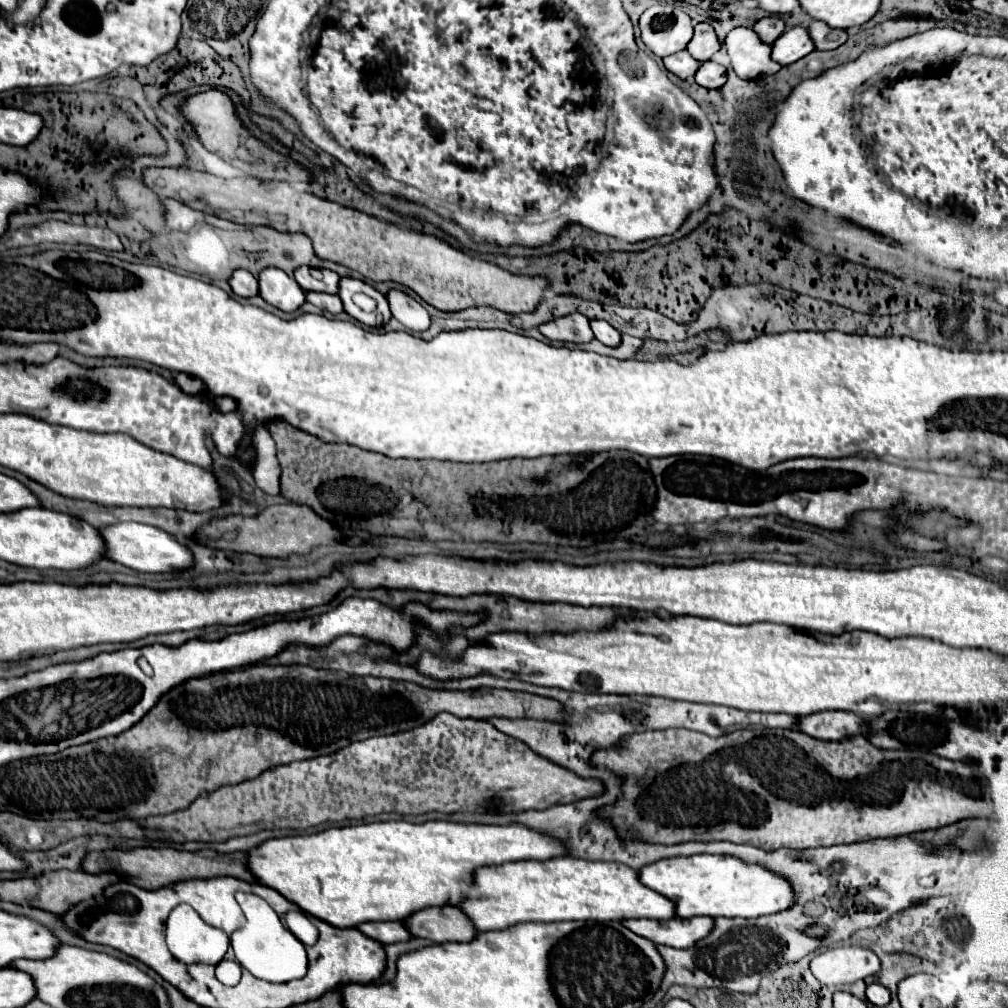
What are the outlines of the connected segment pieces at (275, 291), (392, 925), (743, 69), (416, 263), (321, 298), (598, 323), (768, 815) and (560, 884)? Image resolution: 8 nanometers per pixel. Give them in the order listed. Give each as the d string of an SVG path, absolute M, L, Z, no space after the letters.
M267 269L259 273L259 295L281 311L295 311L305 303L303 289L283 271Z
M389 921L389 923L363 923L357 927L371 939L379 939L381 943L399 943L413 939L411 931L401 921Z
M749 27L733 29L725 39L725 47L731 65L741 79L775 75L781 69L781 65L771 59L771 45L765 45Z
M147 167L143 169L143 183L157 195L163 197L173 197L191 209L211 213L241 225L271 225L279 231L299 231L305 233L313 241L315 255L325 261L335 261L339 265L345 265L349 269L359 271L363 277L371 281L395 281L401 285L411 287L423 301L433 305L435 309L441 311L459 311L467 309L471 305L487 305L495 307L499 311L507 313L523 313L523 311L535 311L537 305L543 299L545 289L549 287L549 279L543 275L519 275L511 273L509 269L471 257L469 253L449 245L447 241L427 235L421 231L413 231L407 227L393 225L389 221L381 221L377 217L365 215L357 209L349 209L325 199L319 199L311 193L299 193L295 191L289 183L273 181L273 183L263 183L253 177L233 177L233 179L223 179L205 171L193 171L187 167Z
M307 293L307 301L311 301L313 305L317 305L319 309L323 311L329 311L333 315L341 313L343 311L343 305L341 305L341 299L337 295L329 295L329 293Z
M593 319L593 321L591 321L591 329L593 329L593 335L595 335L601 343L605 343L605 345L617 347L619 341L621 341L621 333L617 333L607 321Z
M689 729L645 731L645 733L633 733L631 737L625 737L621 741L621 745L615 749L595 751L593 765L609 767L611 771L615 771L617 775L621 775L625 779L621 799L611 807L603 807L599 811L599 815L609 819L611 823L615 823L615 829L621 833L621 837L633 837L633 839L643 839L649 843L663 843L663 845L677 845L677 843L685 843L685 841L703 841L703 843L731 841L731 843L755 845L765 851L775 851L781 847L791 847L791 849L831 847L831 845L841 845L841 843L869 841L869 839L877 839L877 837L899 837L899 835L909 835L909 833L917 833L917 831L953 825L961 819L991 815L991 799L989 799L987 783L985 783L985 779L979 779L967 763L943 759L939 755L923 753L923 751L877 749L865 737L859 737L859 735L853 739L847 739L847 741L831 743L831 741L821 741L821 739L815 739L807 733L793 731L793 729L743 729L743 731L727 733L723 737L709 737L705 733L697 733L697 731L689 731Z
M555 857L549 861L517 861L475 871L467 899L459 905L479 931L499 931L519 923L553 921L621 921L675 917L675 903L641 883L639 871L623 863Z

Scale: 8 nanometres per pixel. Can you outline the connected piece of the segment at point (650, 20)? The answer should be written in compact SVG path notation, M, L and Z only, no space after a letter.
M653 5L641 19L641 39L657 55L667 57L683 51L693 37L693 23L687 13L673 5Z

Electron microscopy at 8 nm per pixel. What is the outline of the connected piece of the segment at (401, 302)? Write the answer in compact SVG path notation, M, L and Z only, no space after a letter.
M389 289L389 293L385 297L387 297L387 303L389 303L393 317L399 323L403 323L407 329L417 331L417 333L429 329L427 309L419 301L415 301L411 295L407 295L401 289Z

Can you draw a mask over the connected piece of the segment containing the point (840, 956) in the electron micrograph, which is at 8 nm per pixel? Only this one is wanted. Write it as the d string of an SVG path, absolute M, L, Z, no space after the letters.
M863 947L827 949L811 959L811 973L823 985L849 985L879 971L879 957Z

